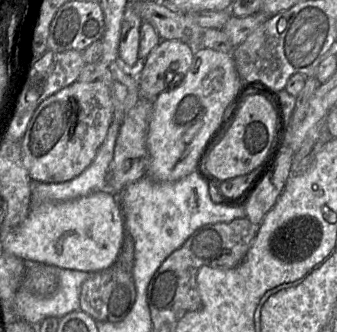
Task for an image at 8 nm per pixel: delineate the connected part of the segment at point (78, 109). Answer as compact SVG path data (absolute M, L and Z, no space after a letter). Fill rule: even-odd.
M101 80L75 81L43 100L21 140L21 156L33 181L62 183L80 175L94 160L113 121L109 87Z

